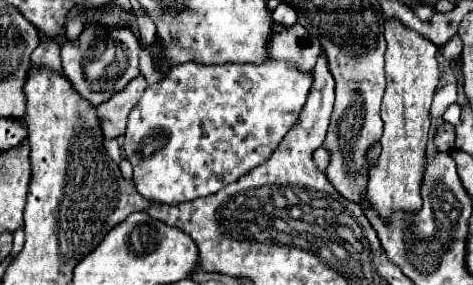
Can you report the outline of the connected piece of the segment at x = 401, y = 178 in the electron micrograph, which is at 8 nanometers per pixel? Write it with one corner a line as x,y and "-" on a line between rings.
397,20
385,24
385,72
387,88
381,104
381,116
385,122
381,136
381,156
373,172
369,174
367,200
379,212
389,216
395,210
417,212
421,208
421,178
425,170
425,144
429,134
429,108
433,102
435,86
439,82
437,68
437,46
425,40
419,32
405,28

